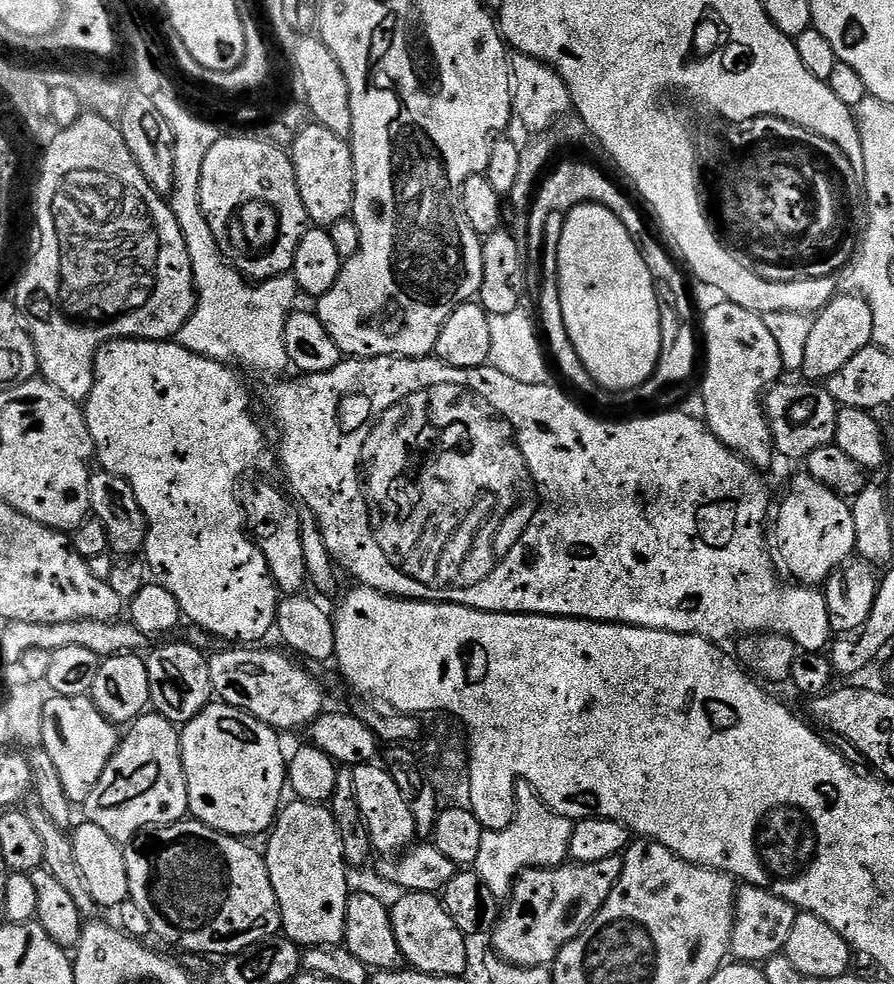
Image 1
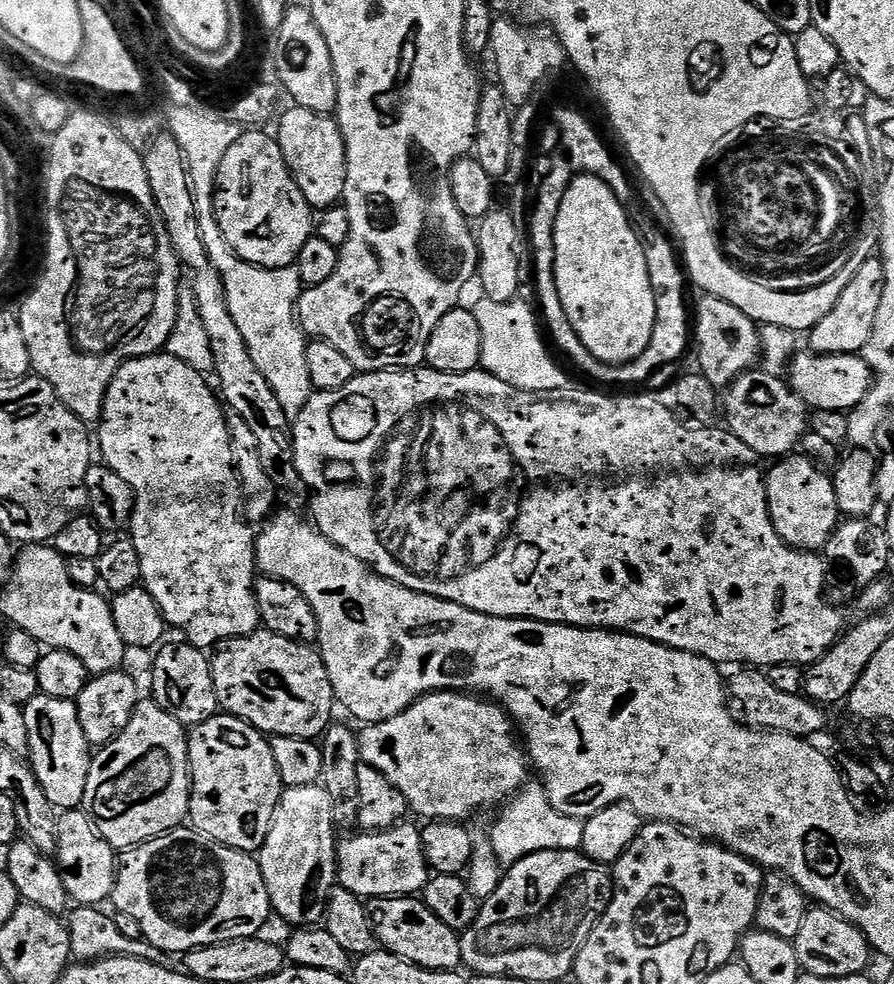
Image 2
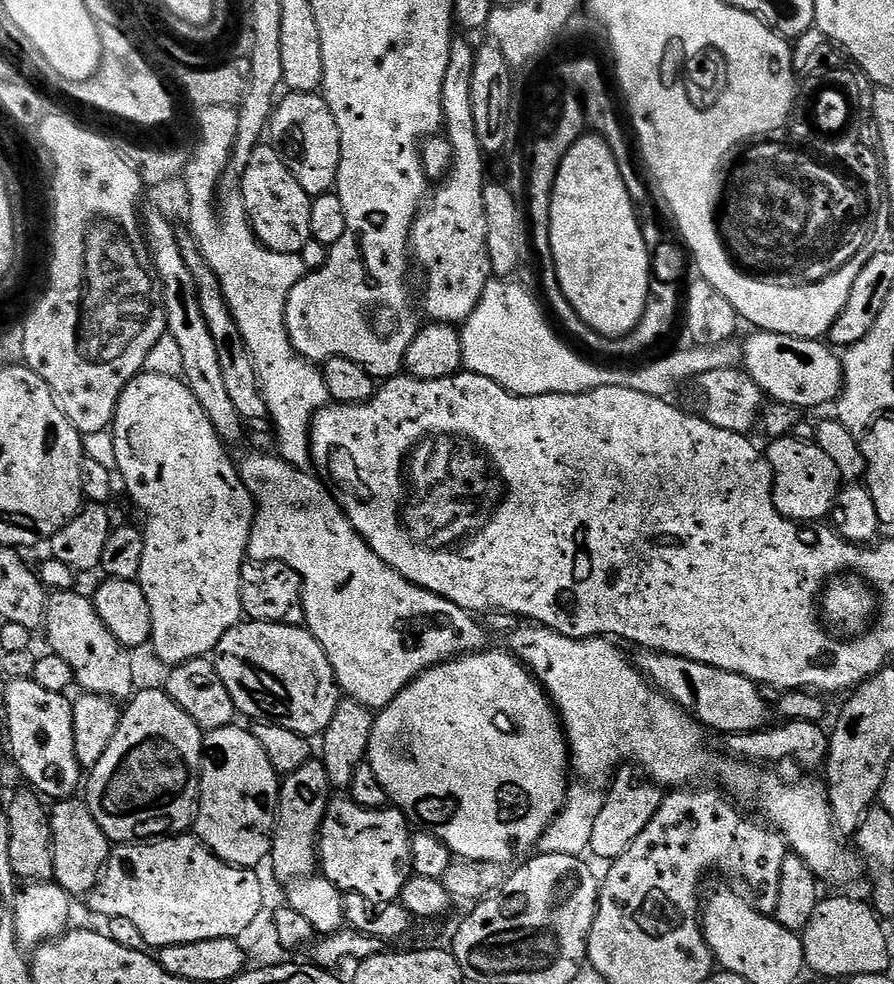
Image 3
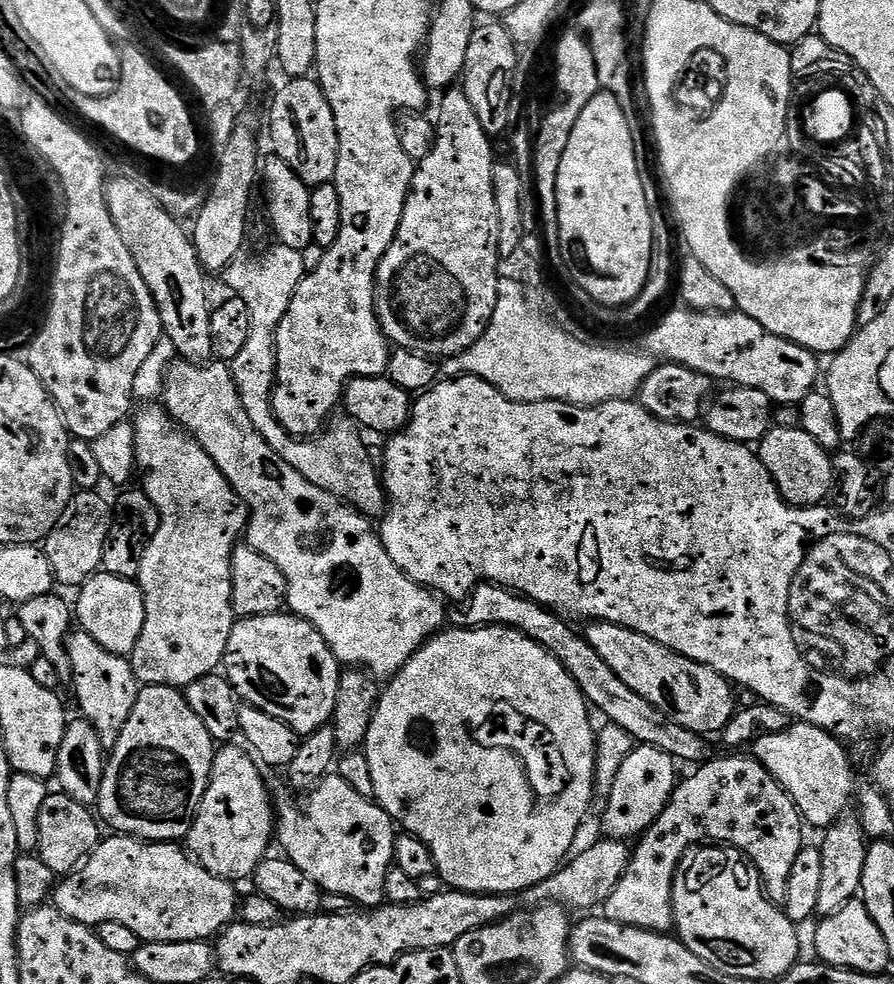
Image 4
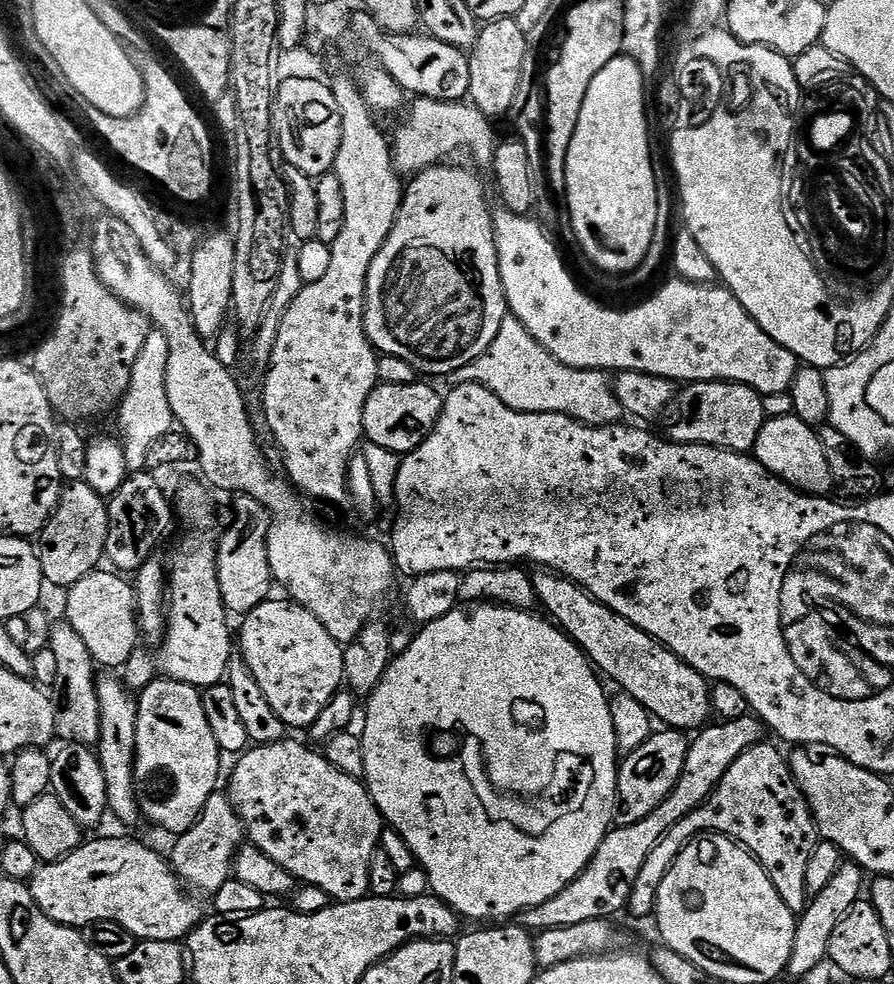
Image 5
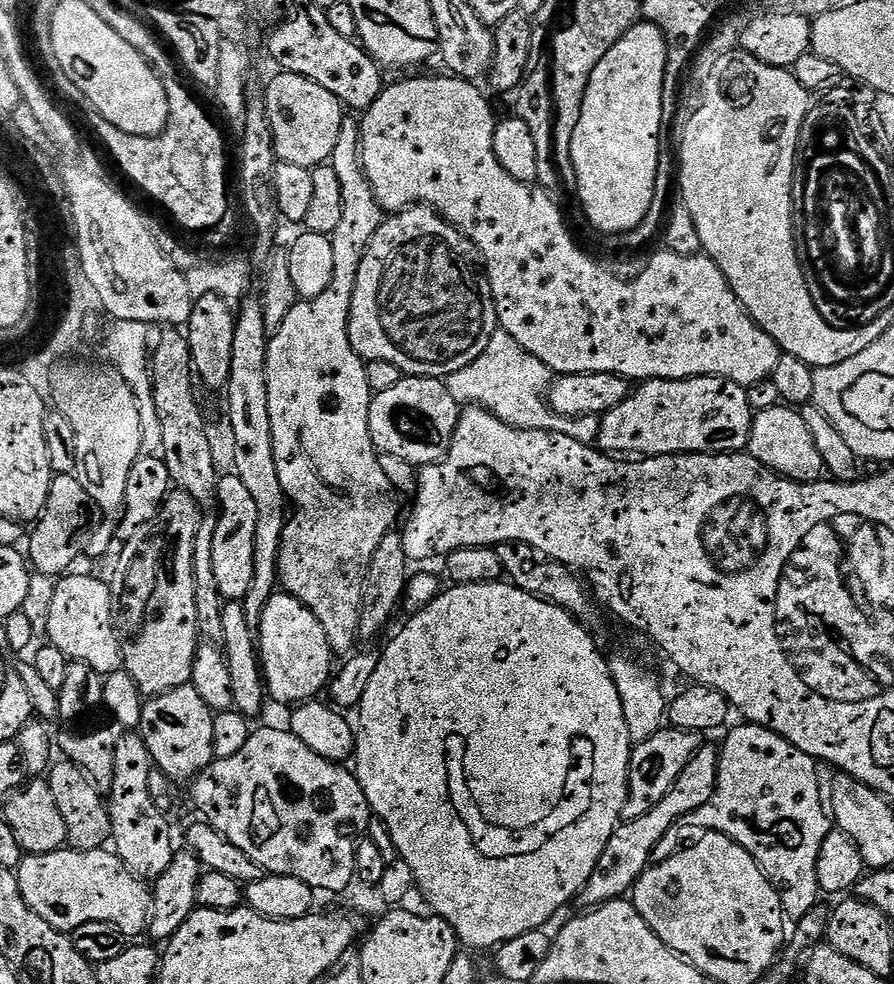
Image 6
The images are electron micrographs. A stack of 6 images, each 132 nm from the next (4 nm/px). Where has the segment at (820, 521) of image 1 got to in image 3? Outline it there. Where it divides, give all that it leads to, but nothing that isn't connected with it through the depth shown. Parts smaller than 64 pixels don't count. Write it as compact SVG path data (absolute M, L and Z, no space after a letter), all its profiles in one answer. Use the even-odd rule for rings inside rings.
M791 434L767 445L768 465L772 467L772 497L778 514L808 526L829 515L842 487L838 467L816 443L798 442Z

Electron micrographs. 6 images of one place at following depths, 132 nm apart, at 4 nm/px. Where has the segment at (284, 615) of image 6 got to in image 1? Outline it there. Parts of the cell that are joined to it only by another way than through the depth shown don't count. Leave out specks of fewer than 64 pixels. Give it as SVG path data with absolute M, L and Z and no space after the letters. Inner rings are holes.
M228 646L225 652L211 653L208 656L212 691L223 703L249 712L254 718L270 727L287 734L291 728L307 729L325 711L324 692L319 684L304 670L303 663L297 662L283 651L271 652L268 646Z

